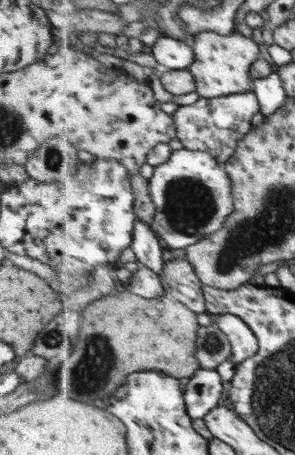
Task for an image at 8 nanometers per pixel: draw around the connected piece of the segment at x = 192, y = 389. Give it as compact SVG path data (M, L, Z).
M200 368L197 374L188 380L184 397L189 416L196 421L216 406L226 403L225 384L216 369Z

